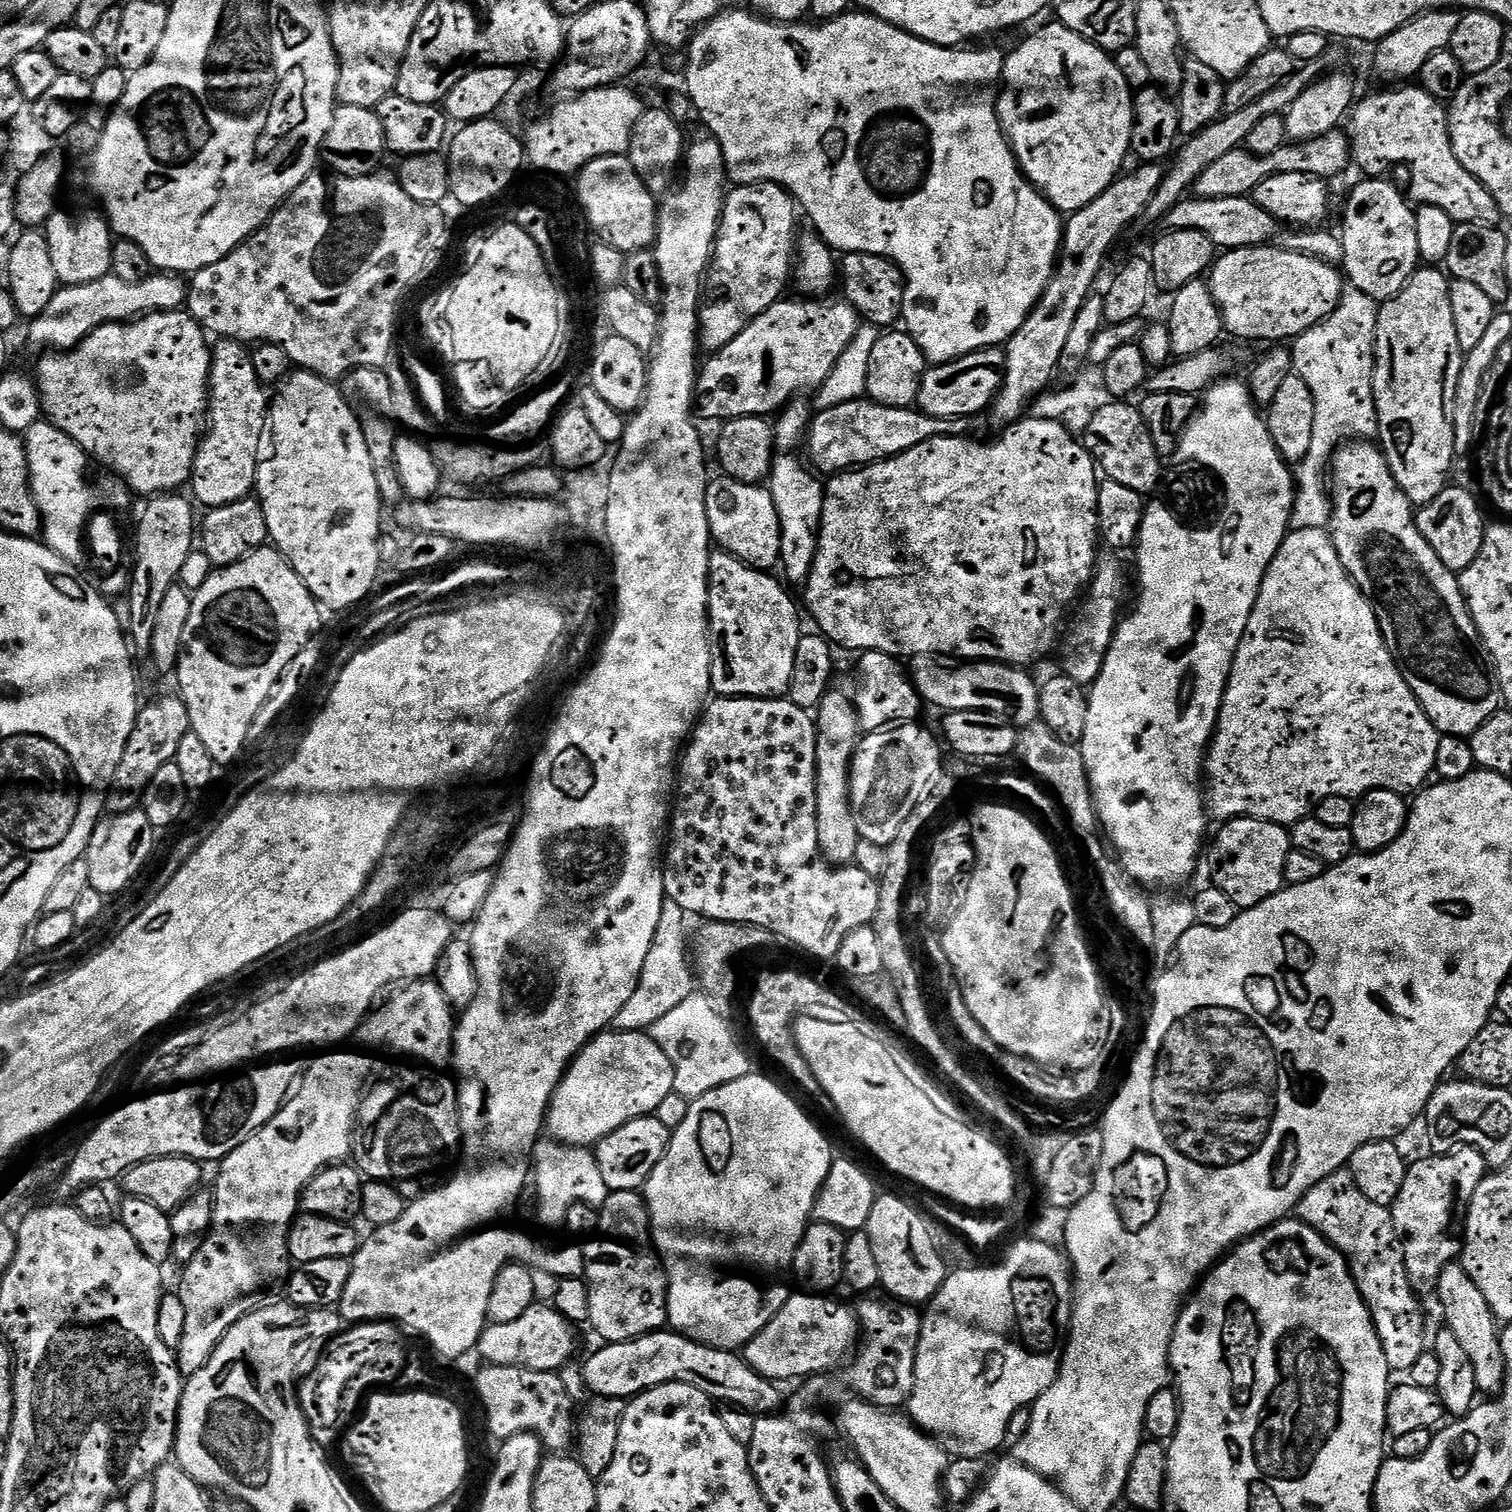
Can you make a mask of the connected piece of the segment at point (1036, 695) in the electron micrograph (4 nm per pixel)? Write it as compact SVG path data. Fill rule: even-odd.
M914 656L910 660L912 683L916 685L916 691L920 693L920 699L925 705L933 704L936 708L944 708L945 713L965 712L966 710L992 712L996 716L1003 716L1005 720L1015 724L1020 730L1040 720L1041 685L1035 684L1024 672L1027 671L1023 667L1010 664L957 662L955 659L942 656Z

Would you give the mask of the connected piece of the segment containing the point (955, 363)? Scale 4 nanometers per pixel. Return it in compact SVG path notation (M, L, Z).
M1003 347L982 348L952 360L948 364L937 364L925 371L920 383L918 408L936 419L961 419L963 416L979 417L980 411L991 409L996 395L1004 387L1006 352Z

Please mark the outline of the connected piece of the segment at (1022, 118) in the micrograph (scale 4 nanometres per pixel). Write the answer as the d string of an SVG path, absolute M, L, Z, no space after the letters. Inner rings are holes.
M1053 22L1053 24L1046 25L1045 28L1038 29L1033 36L1026 37L1012 53L1009 51L1005 55L1003 84L1004 89L998 92L996 113L1000 115L1000 125L1004 127L1004 134L1008 137L1008 143L1012 145L1012 152L1016 155L1016 161L1020 164L1020 171L1027 176L1028 181L1039 192L1042 192L1044 197L1059 212L1071 214L1082 210L1082 206L1094 202L1094 198L1098 198L1098 194L1102 194L1102 190L1106 190L1117 180L1121 175L1122 160L1132 146L1132 127L1134 126L1132 101L1134 99L1134 92L1133 89L1129 88L1126 78L1122 78L1122 70L1118 70L1115 59L1109 53L1105 52L1103 48L1098 47L1094 42L1082 38L1082 34L1070 30L1066 25Z

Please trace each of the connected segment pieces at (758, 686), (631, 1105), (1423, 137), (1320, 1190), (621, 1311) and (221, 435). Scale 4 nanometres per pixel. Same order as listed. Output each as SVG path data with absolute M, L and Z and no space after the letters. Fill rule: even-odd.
M723 550L712 552L708 574L708 635L712 638L712 692L717 697L752 696L756 700L770 700L787 693L794 674L794 653L802 635L801 609L798 604L796 609L791 594L787 592L789 589L777 580L767 571L742 562L734 554Z
M605 1030L595 1036L568 1066L563 1080L552 1095L546 1117L546 1132L560 1144L570 1144L573 1148L595 1146L606 1134L618 1130L626 1122L639 1116L655 1113L658 1102L674 1090L674 1070L670 1058L652 1041L651 1035L644 1032L618 1032Z
M1392 86L1384 91L1388 92L1376 92L1365 100L1364 97L1357 99L1350 113L1346 132L1354 141L1355 163L1357 160L1364 168L1392 168L1395 164L1405 164L1412 171L1412 185L1406 192L1413 205L1438 206L1438 210L1446 210L1457 224L1496 224L1502 216L1498 202L1494 202L1490 190L1486 190L1454 154L1448 129L1448 108L1419 86Z
M1341 1170L1311 1188L1300 1199L1295 1215L1303 1224L1318 1229L1328 1243L1347 1256L1352 1276L1372 1311L1389 1369L1393 1373L1411 1373L1414 1362L1418 1362L1426 1348L1424 1320L1420 1317L1421 1301L1408 1281L1404 1245L1396 1232L1391 1211L1378 1206L1378 1202L1370 1202L1370 1198L1358 1190L1351 1171Z
M622 1190L621 1192L609 1192L606 1202L598 1211L600 1216L599 1231L582 1248L584 1252L584 1274L582 1279L587 1284L588 1293L590 1294L590 1318L588 1319L590 1328L593 1328L601 1336L601 1341L609 1344L621 1344L627 1340L637 1340L640 1336L649 1336L651 1332L661 1331L668 1324L668 1276L664 1273L664 1266L660 1263L660 1256L656 1252L655 1244L652 1243L652 1227L648 1217L648 1204L644 1201L644 1197L640 1192Z
M237 340L215 341L212 348L212 379L210 381L210 399L206 420L207 425L200 441L200 449L196 451L192 479L190 481L191 495L201 509L211 510L218 506L230 506L232 502L247 500L253 495L256 486L256 471L260 468L262 453L260 443L265 443L266 429L270 424L270 396L267 396L265 385L261 383L252 361L252 352Z

